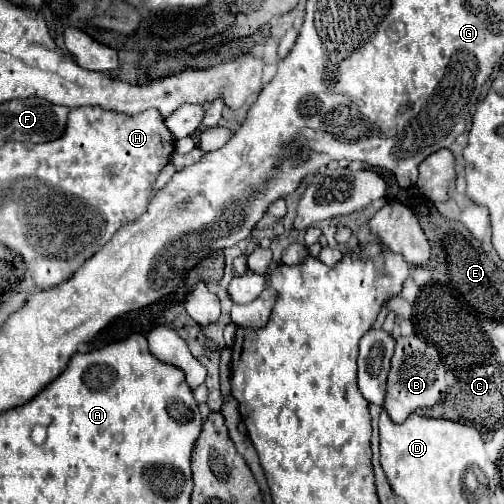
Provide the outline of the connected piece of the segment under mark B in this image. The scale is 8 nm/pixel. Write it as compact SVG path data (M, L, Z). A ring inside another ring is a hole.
M399 337L395 345L395 355L391 359L391 371L387 381L387 397L385 397L385 411L395 423L403 423L411 413L423 407L433 407L439 403L447 391L445 367L441 363L439 351L421 341L419 337Z

